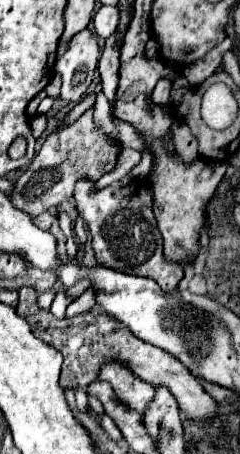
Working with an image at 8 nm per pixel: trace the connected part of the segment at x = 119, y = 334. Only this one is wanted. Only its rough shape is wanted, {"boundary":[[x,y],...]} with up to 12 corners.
{"boundary":[[36,289],[16,313],[64,355],[60,385],[88,387],[104,361],[166,385],[198,425],[216,401],[170,353],[106,311],[56,319]]}

